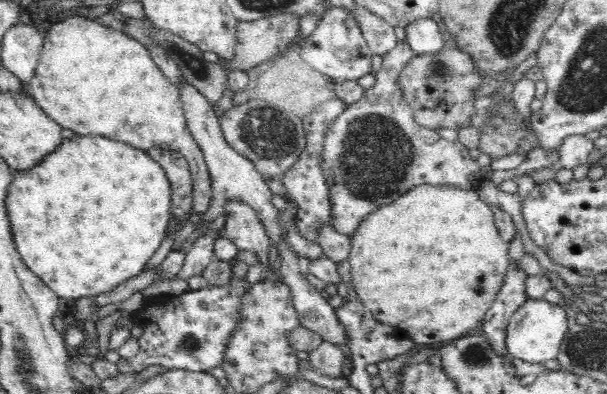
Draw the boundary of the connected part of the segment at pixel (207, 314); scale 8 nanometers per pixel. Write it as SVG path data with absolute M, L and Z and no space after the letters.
M231 277L229 285L223 285L223 287L215 287L209 285L207 287L204 287L204 289L189 290L181 295L159 295L153 296L152 299L145 298L144 306L131 315L131 318L135 321L134 323L141 326L141 339L136 341L136 345L139 347L139 350L137 351L137 354L133 355L133 357L128 357L129 359L125 359L123 356L121 356L121 359L119 359L119 361L117 361L116 363L118 371L120 373L140 373L150 366L160 366L165 372L171 369L208 372L214 368L220 367L221 363L223 363L223 354L225 353L225 349L227 349L227 341L229 341L231 333L235 331L235 327L237 327L237 325L239 325L239 321L241 321L242 293L245 293L245 291L247 291L249 288L249 284L243 283L243 281L239 281L239 279L235 279L235 277Z

